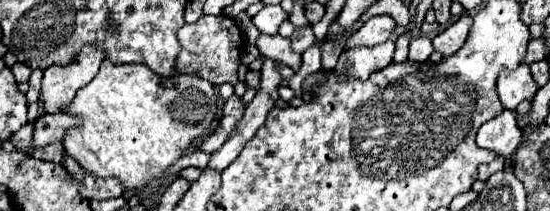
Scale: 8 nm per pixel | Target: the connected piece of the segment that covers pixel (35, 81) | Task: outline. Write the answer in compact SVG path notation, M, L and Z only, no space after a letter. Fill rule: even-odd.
M37 68L36 70L32 71L31 76L28 80L29 90L25 94L27 99L27 106L39 100L42 77L43 77L43 70Z

